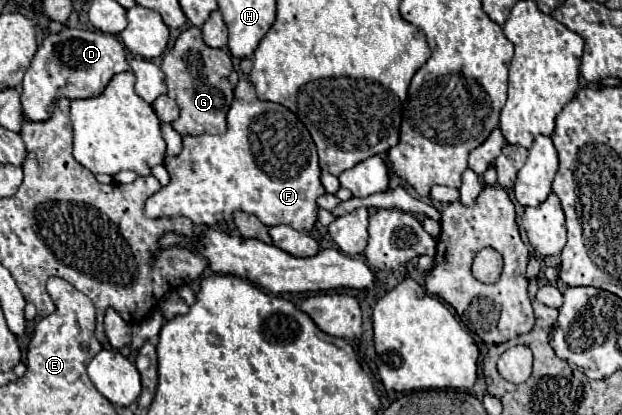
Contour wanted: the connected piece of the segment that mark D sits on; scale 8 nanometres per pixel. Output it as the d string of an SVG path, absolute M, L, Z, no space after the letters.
M66 28L60 34L48 34L38 46L32 66L28 68L22 82L22 116L30 122L44 122L52 114L56 98L66 96L68 100L74 100L98 96L110 78L124 70L130 70L130 66L126 62L124 46L116 36L80 28Z

